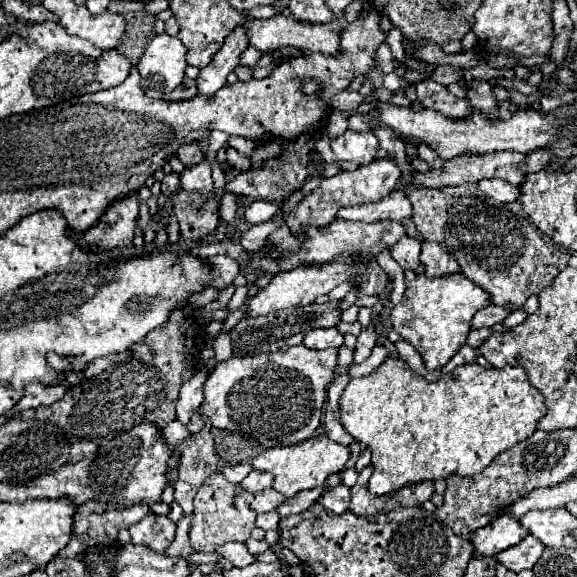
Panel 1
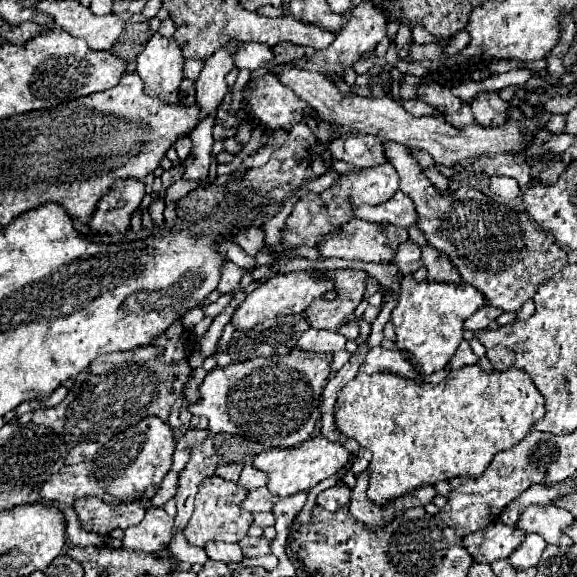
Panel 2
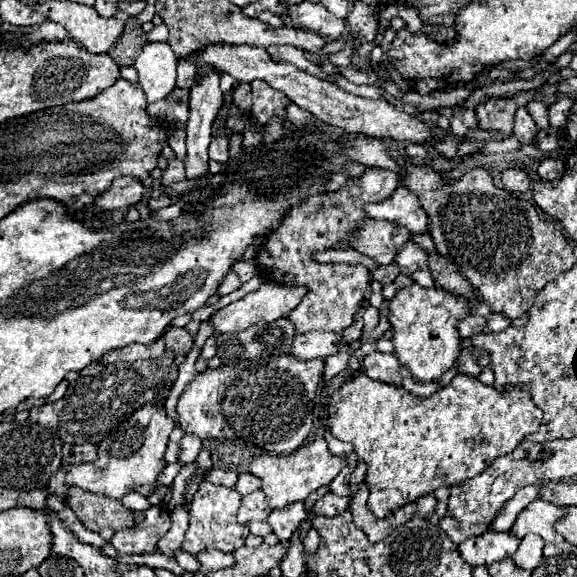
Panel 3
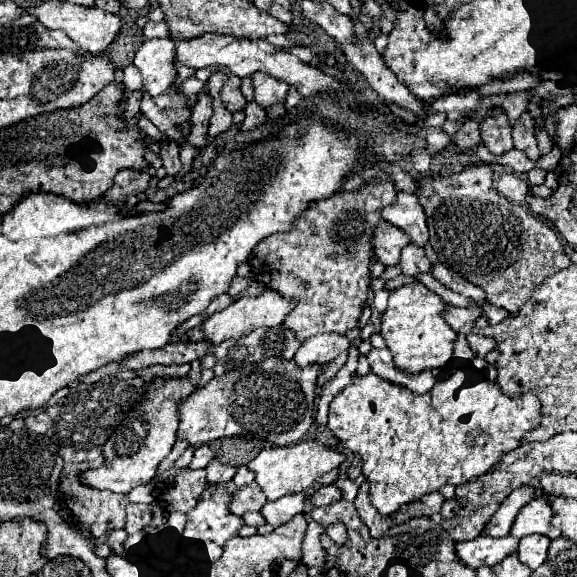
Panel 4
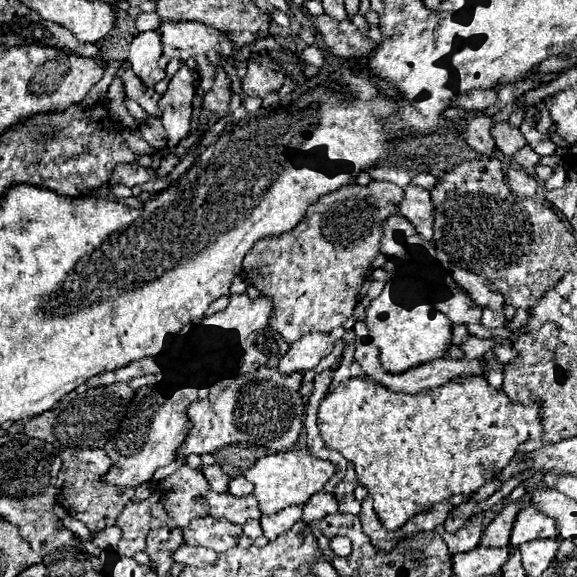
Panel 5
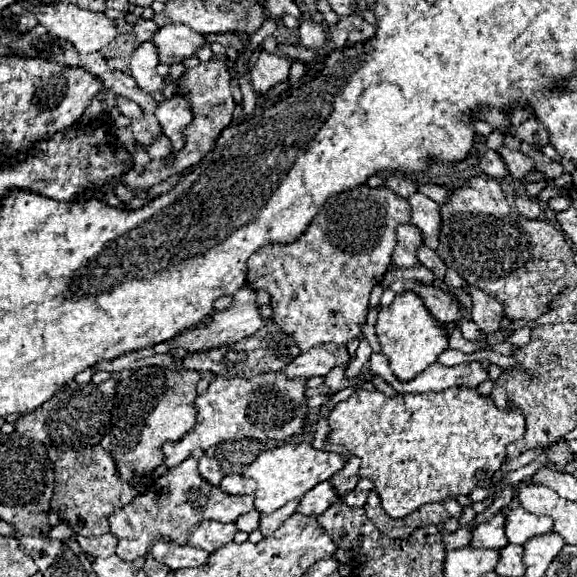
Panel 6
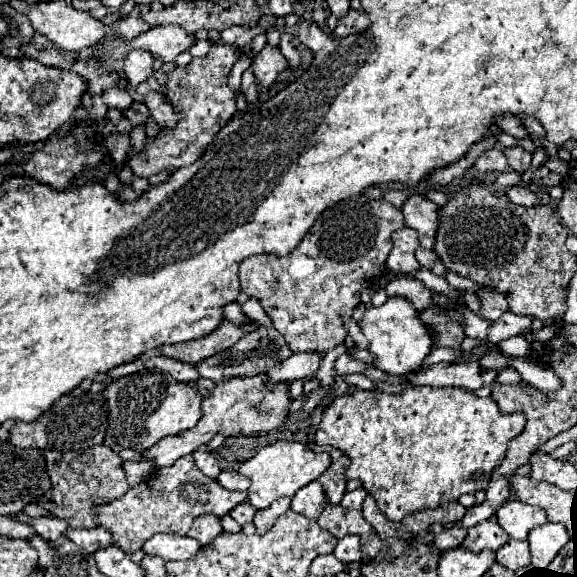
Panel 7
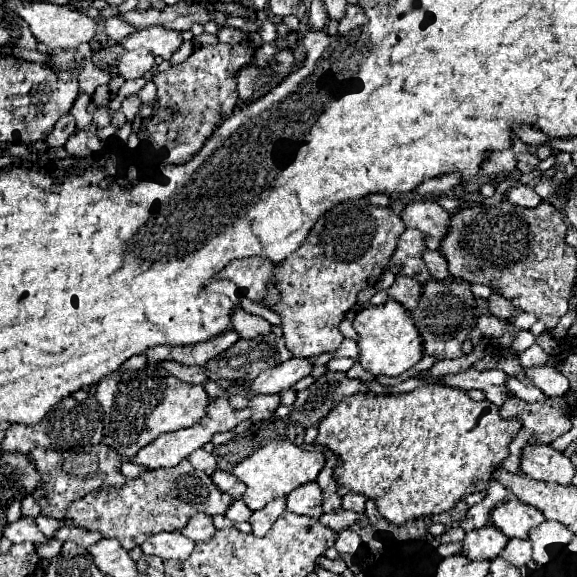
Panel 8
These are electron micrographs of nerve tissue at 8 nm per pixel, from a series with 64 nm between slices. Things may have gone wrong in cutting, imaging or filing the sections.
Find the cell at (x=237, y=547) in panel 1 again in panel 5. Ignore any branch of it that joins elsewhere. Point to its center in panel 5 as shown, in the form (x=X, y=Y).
(x=188, y=555)

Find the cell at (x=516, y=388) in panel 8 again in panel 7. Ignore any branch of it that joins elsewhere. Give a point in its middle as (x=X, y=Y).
(x=506, y=376)

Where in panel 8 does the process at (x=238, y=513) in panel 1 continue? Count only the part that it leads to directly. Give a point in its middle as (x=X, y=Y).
(x=200, y=529)

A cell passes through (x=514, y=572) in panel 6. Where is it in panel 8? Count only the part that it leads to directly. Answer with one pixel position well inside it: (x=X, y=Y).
(x=518, y=552)

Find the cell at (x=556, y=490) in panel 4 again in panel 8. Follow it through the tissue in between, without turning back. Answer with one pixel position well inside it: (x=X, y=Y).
(x=541, y=462)

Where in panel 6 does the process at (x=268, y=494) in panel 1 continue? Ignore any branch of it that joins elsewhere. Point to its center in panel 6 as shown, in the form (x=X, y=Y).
(x=171, y=506)

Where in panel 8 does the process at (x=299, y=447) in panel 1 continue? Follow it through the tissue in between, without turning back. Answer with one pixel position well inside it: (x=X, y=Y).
(x=277, y=469)

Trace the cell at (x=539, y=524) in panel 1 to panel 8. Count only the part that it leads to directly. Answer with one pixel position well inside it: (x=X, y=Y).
(x=513, y=518)

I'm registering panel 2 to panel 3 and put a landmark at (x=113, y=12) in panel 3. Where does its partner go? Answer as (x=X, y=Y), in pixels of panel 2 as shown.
(x=113, y=10)

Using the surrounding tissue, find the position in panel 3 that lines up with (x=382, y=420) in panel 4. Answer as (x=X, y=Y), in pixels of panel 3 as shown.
(x=382, y=426)

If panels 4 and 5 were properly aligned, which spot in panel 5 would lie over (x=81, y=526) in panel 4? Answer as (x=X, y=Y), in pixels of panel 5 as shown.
(x=80, y=521)

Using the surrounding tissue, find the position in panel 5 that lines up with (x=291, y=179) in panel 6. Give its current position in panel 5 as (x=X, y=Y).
(x=285, y=180)

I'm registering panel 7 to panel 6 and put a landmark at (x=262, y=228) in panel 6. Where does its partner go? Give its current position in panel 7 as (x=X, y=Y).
(x=257, y=232)

